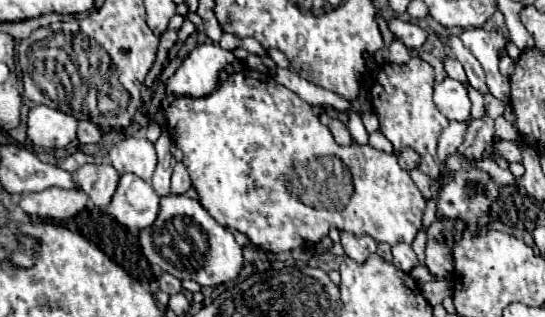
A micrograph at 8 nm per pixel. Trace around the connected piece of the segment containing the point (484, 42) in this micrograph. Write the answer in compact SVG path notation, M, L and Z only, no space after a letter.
M466 29L460 35L460 39L472 55L484 55L484 65L498 65L500 51L506 49L510 41L498 31L486 31L486 29Z

